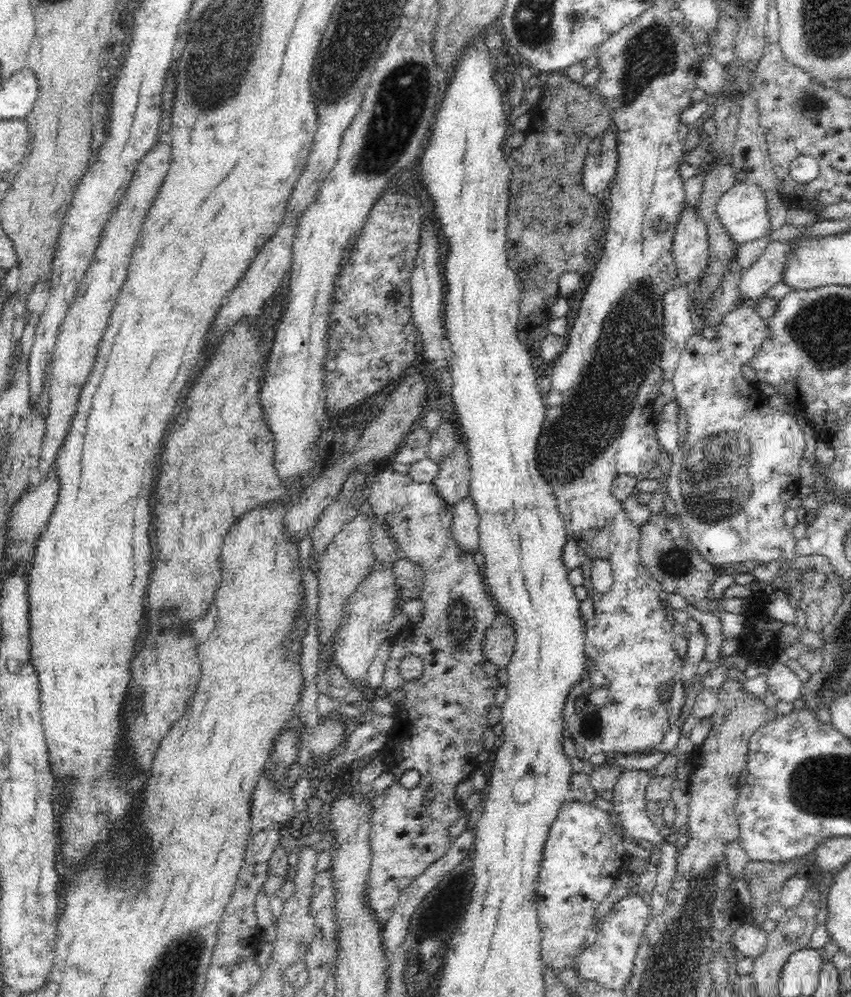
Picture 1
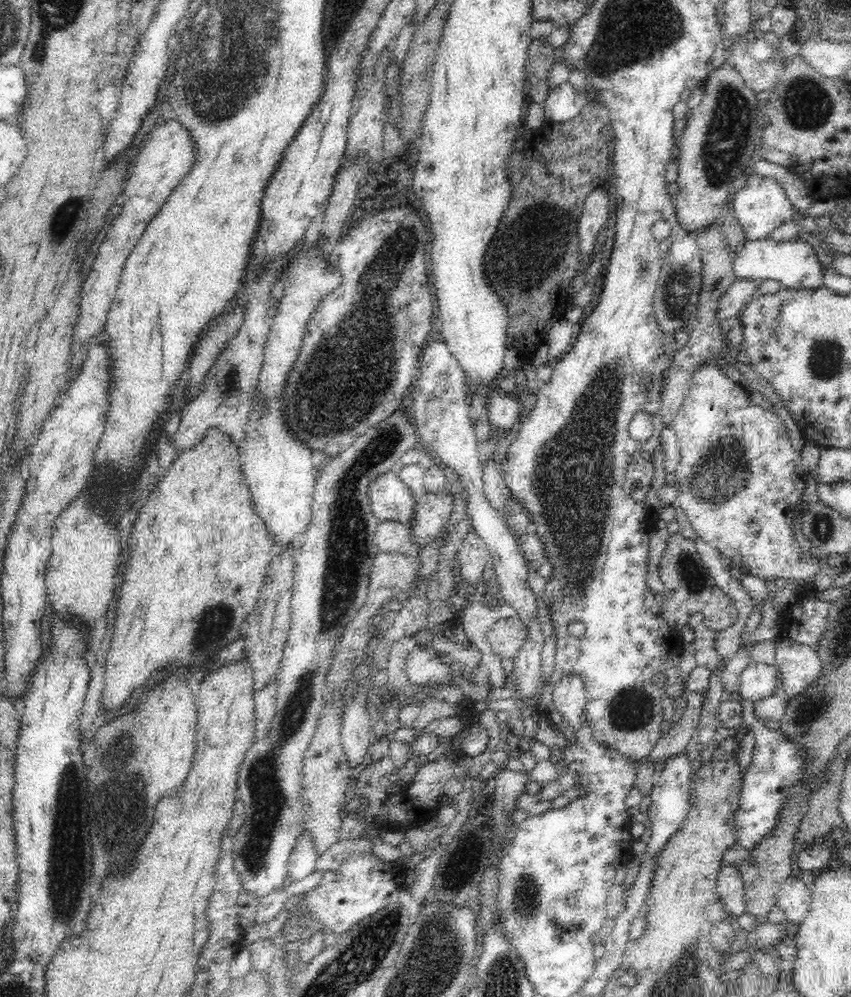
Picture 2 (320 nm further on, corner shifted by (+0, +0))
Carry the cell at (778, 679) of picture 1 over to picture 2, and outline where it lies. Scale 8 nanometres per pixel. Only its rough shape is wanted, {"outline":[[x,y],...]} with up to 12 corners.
{"outline":[[752,660],[741,672],[739,694],[754,702],[769,697],[780,672]]}

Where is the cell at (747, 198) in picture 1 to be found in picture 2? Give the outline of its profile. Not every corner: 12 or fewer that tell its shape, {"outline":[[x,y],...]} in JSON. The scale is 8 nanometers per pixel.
{"outline":[[754,174],[731,211],[748,240],[766,239],[794,209],[776,179]]}

